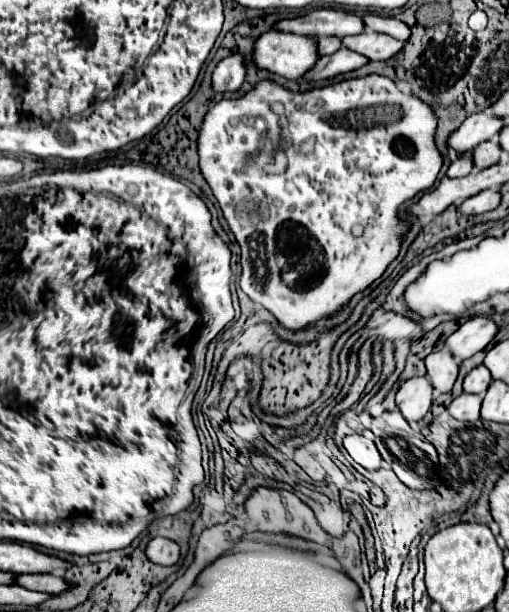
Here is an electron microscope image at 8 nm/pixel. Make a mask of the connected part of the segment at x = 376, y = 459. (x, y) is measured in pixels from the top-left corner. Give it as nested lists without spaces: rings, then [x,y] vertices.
[[[353,434],[353,436],[345,436],[343,440],[343,446],[347,450],[347,454],[357,462],[361,464],[365,470],[379,470],[381,468],[381,454],[375,446],[373,440],[361,436],[361,434]]]

